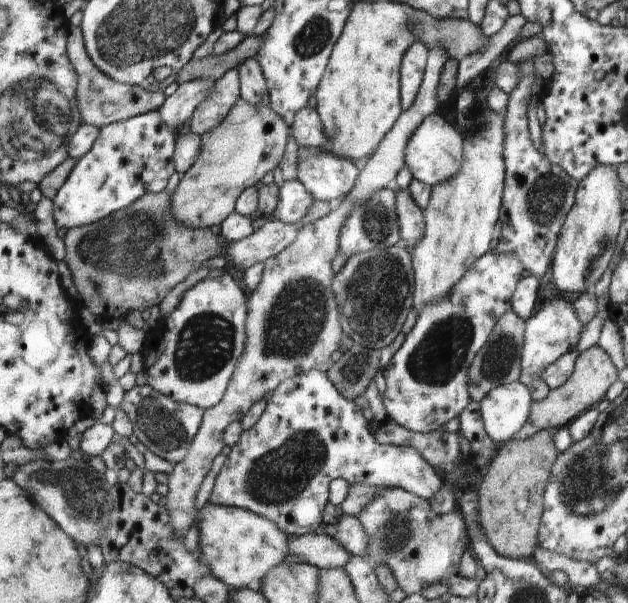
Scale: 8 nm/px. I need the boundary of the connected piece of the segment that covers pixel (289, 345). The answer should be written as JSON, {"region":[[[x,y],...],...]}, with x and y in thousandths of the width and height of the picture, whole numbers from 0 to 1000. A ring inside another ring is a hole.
{"region":[[[685,78],[683,106],[678,106],[670,149],[658,176],[640,186],[626,216],[573,275],[573,290],[562,315],[540,332],[519,358],[497,371],[476,373],[471,398],[419,434],[414,471],[398,486],[398,570],[392,570],[392,590],[385,590],[379,617],[371,617],[373,637],[366,637],[360,663],[326,678],[320,710],[309,723],[299,753],[268,786],[261,842],[268,846],[268,862],[280,892],[290,896],[296,879],[306,872],[312,816],[334,783],[341,760],[357,743],[354,716],[360,706],[382,700],[404,667],[436,650],[452,630],[494,614],[518,619],[530,607],[525,590],[541,577],[545,564],[543,512],[532,491],[529,451],[529,431],[538,423],[538,391],[543,391],[551,362],[567,342],[580,338],[602,315],[626,308],[634,285],[645,275],[646,239],[651,239],[672,199],[702,179],[696,169],[696,148],[712,98],[713,90],[705,80]]]}

